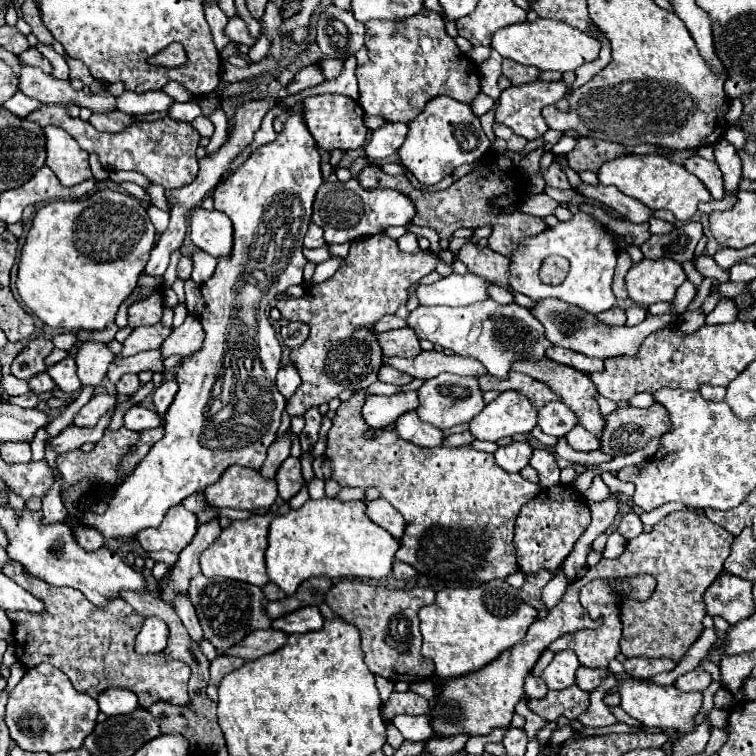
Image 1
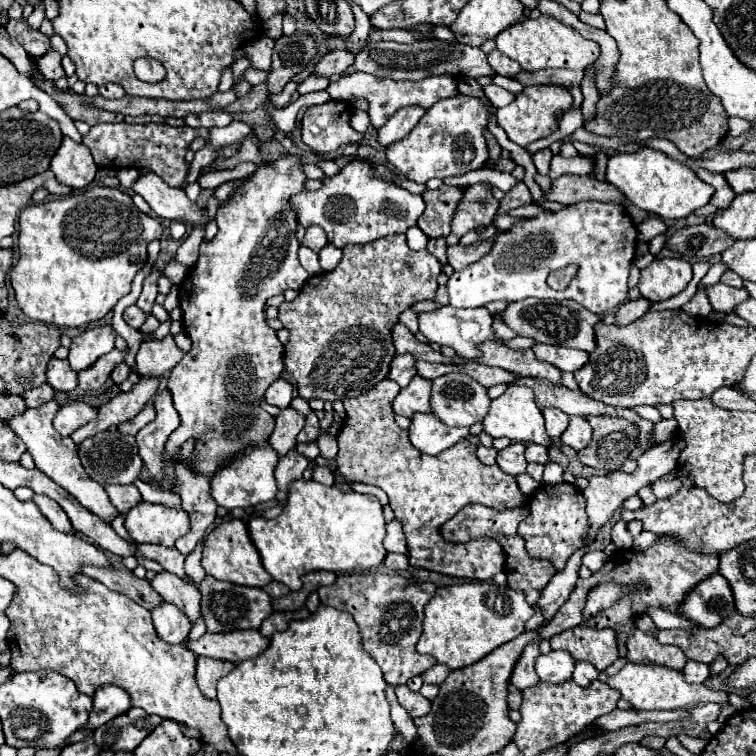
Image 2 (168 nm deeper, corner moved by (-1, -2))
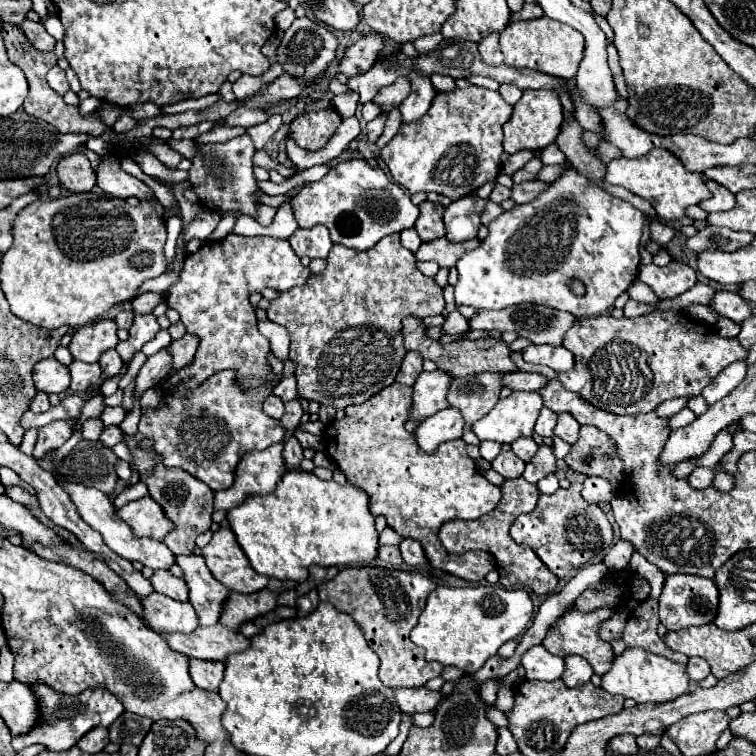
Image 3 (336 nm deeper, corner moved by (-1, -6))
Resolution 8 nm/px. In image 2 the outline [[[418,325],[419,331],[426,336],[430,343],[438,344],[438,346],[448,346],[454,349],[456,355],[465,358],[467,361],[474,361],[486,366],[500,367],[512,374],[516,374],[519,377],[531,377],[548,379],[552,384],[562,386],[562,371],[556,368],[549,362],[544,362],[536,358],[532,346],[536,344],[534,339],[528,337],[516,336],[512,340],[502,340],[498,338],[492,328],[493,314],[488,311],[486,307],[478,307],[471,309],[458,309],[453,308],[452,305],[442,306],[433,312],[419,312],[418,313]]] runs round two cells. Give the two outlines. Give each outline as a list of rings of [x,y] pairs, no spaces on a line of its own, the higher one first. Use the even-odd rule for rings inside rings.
[[[452,305],[442,306],[433,312],[418,313],[419,331],[426,336],[430,343],[438,344],[438,346],[448,346],[454,349],[456,355],[465,358],[467,361],[474,361],[481,355],[479,346],[487,341],[495,341],[509,346],[512,350],[532,349],[536,344],[534,339],[528,337],[516,336],[512,340],[502,340],[498,338],[492,328],[493,314],[486,307],[478,307],[471,309],[453,308]]]
[[[487,341],[479,346],[481,355],[474,362],[486,366],[500,367],[519,377],[548,379],[552,384],[562,386],[562,371],[549,362],[536,358],[534,351],[512,350],[509,346]]]

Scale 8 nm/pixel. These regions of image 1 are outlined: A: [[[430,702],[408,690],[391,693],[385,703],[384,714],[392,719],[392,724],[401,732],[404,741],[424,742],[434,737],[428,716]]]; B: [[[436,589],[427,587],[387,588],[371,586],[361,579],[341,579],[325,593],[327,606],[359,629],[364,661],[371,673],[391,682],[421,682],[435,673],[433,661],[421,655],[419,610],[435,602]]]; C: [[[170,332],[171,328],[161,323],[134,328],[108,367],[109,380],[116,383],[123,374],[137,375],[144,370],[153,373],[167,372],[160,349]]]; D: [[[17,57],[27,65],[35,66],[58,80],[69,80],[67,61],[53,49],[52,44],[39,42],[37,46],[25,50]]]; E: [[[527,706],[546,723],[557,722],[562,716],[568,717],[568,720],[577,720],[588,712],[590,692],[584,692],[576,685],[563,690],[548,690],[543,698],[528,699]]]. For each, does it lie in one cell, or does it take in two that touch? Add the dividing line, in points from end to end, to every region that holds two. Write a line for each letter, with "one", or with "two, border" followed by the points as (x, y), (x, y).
A: two, border (427, 715), (399, 714), (392, 719)
B: one
C: two, border (159, 350), (147, 349), (130, 356), (115, 357)
D: two, border (36, 47), (52, 66), (52, 74)
E: one

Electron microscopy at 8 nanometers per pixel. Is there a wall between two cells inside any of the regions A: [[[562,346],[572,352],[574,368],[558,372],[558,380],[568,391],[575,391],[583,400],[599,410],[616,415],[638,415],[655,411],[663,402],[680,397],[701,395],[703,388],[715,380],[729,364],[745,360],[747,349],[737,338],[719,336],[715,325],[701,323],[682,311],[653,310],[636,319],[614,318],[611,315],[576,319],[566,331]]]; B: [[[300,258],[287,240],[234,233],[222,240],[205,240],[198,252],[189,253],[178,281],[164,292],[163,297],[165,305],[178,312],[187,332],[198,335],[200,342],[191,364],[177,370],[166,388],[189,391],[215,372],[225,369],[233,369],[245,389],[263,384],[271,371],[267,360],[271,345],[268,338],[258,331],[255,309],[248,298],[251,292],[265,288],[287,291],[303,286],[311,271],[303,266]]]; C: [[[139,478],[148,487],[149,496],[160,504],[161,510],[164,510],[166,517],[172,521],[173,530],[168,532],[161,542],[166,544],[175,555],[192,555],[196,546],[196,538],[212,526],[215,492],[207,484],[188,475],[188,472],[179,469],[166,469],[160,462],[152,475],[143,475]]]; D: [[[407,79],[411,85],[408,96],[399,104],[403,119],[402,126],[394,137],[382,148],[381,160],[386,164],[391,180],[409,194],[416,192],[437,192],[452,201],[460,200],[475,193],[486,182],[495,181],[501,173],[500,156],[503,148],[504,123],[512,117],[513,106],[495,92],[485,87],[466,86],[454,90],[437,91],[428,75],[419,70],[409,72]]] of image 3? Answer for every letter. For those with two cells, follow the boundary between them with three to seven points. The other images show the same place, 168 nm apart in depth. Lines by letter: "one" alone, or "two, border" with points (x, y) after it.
A: one
B: one
C: one
D: two, border (436, 90), (427, 110), (419, 118), (403, 123)

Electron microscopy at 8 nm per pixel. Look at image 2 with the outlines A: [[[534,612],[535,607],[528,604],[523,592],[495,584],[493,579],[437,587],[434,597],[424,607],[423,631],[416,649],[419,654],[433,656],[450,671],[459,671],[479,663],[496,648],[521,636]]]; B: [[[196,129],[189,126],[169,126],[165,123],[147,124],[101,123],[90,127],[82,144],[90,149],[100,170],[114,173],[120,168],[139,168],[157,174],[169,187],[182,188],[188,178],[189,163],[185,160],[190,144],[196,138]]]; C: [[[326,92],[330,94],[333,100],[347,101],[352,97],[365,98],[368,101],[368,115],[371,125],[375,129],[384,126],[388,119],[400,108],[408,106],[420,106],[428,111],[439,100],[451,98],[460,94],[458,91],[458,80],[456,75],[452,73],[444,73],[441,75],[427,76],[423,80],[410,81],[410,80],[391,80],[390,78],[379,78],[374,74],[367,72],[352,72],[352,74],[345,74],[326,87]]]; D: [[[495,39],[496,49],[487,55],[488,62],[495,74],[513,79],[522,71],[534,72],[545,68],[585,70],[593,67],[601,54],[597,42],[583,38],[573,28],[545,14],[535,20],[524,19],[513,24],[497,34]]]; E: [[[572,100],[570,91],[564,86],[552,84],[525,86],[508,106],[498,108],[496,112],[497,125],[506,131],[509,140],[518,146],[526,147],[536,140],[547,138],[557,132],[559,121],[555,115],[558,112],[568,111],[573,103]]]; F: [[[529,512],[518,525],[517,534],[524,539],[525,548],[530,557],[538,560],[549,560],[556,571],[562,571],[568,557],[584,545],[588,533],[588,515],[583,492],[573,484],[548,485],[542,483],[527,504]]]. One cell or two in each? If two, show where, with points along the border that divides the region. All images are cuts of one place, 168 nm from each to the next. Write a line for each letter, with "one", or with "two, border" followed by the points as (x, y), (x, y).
A: one
B: one
C: one
D: two, border (496, 49), (499, 49), (513, 59), (523, 70)
E: one
F: one

